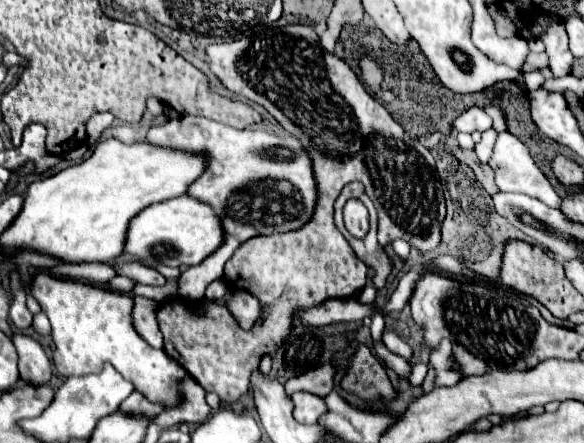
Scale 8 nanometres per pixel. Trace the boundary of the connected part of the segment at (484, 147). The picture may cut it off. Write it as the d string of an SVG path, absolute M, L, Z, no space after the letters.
M490 128L486 132L482 132L482 140L476 144L476 154L482 162L488 162L490 160L490 154L492 154L492 146L494 146L494 140L496 140L496 132Z

